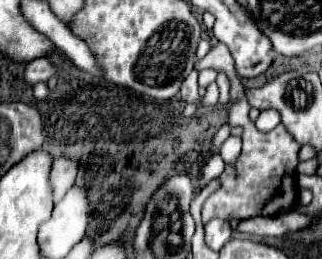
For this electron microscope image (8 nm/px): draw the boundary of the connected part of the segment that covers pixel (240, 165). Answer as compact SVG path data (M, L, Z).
M217 42L211 46L205 58L197 60L195 70L203 68L217 68L225 70L230 81L230 112L231 126L241 126L243 128L243 152L237 160L237 164L231 168L227 166L225 172L221 174L221 188L211 194L205 204L203 204L203 224L207 224L213 218L229 220L231 216L235 218L249 218L249 216L275 216L281 214L283 210L291 208L297 202L297 188L293 182L295 166L299 164L297 152L299 144L283 130L279 124L271 132L263 134L255 128L255 124L249 120L249 110L247 110L247 98L245 98L244 88L239 76L235 74L235 68L231 66L231 54L225 44Z

